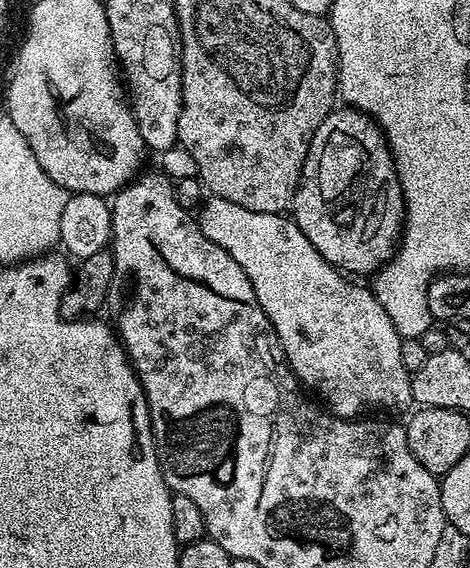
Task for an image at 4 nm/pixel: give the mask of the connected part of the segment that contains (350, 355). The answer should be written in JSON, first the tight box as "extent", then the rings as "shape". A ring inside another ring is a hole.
{"extent":[198,196,413,419],"shape":[[[209,196],[199,206],[198,220],[202,235],[218,243],[246,271],[246,279],[250,279],[254,295],[274,327],[288,366],[305,390],[315,394],[337,417],[349,419],[367,414],[367,409],[404,409],[413,404],[412,374],[402,367],[402,338],[390,323],[390,315],[386,315],[369,286],[367,289],[347,281],[352,279],[324,259],[291,216],[250,211],[230,203],[230,199]]]}

